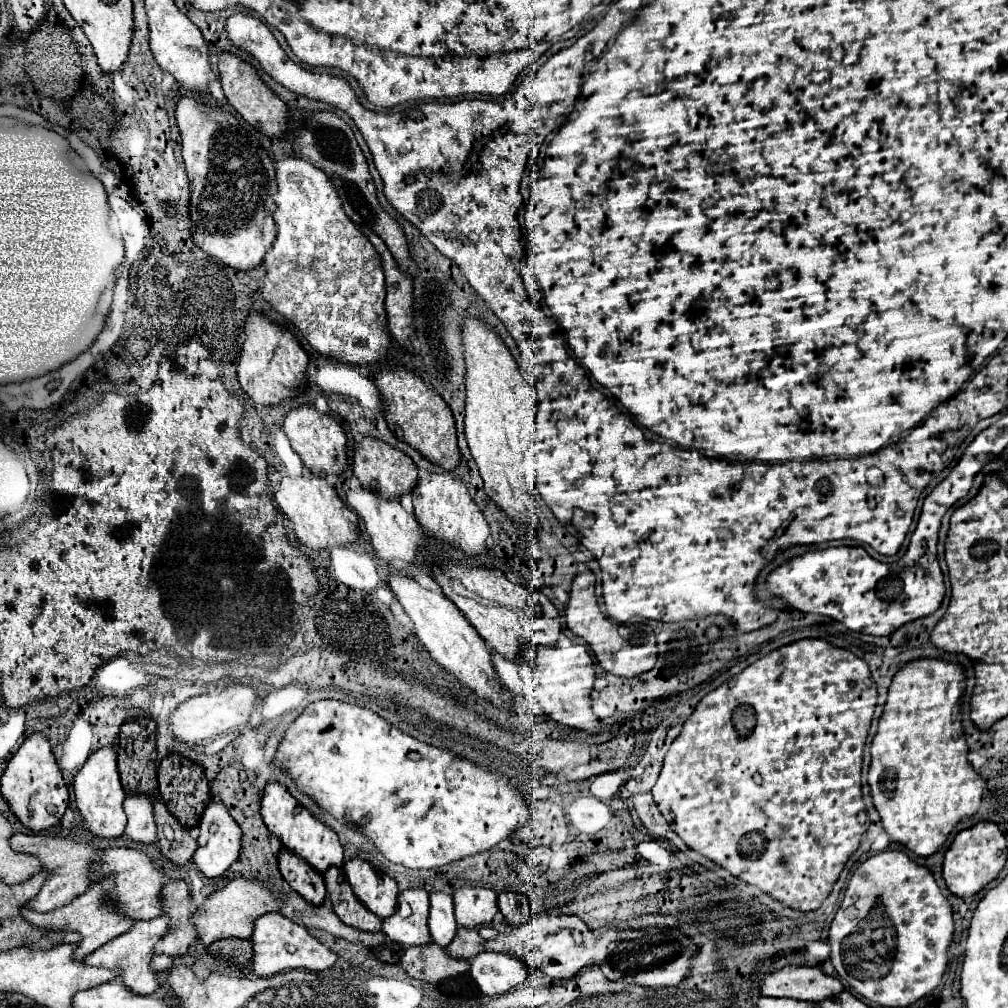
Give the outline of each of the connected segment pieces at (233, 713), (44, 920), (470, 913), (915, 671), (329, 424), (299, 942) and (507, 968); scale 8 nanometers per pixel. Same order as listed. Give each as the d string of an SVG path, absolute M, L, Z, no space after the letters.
M228 685L214 693L190 697L180 703L168 719L168 731L180 743L186 743L196 753L214 755L222 751L230 741L234 741L242 731L244 725L250 723L250 713L258 701L258 693L248 685Z
M108 877L108 879L104 879L100 885L96 883L96 885L90 887L86 893L82 893L82 895L78 895L76 899L72 899L70 903L66 903L64 907L58 907L58 909L48 911L48 913L38 913L38 911L22 909L20 915L22 915L30 925L34 925L34 927L38 927L38 929L44 929L44 931L54 929L54 931L76 931L76 933L80 933L82 939L80 939L80 943L78 943L78 947L76 947L76 951L74 951L72 957L74 957L76 961L82 961L86 955L90 955L92 951L96 951L98 947L102 947L102 945L108 943L110 939L114 939L114 937L118 937L118 935L126 933L126 931L134 925L134 921L128 919L128 917L124 917L124 915L120 915L120 913L114 909L112 903L106 903L104 893L110 891L110 889L112 889L112 879Z
M460 887L454 893L454 909L460 927L486 925L498 913L496 893L484 887Z
M920 659L904 665L892 679L888 701L880 717L878 733L872 741L872 763L868 773L868 785L874 807L880 815L884 831L892 843L908 847L918 857L934 855L956 829L962 819L972 817L982 799L984 781L968 763L968 747L962 735L960 723L952 721L952 709L962 695L962 671L954 665L940 663L936 659Z
M298 407L292 409L284 423L284 433L290 439L292 449L300 455L304 467L308 467L314 475L318 477L328 477L328 475L342 475L348 467L348 455L346 455L346 435L336 419L330 415L318 413L314 407Z
M266 913L260 915L254 921L254 931L250 937L252 943L252 959L250 959L250 969L258 977L270 977L280 971L288 969L308 969L308 971L324 971L334 965L336 955L324 947L320 941L316 941L306 927L292 923L288 917L282 913Z
M480 953L470 959L470 975L484 995L500 995L524 983L528 969L520 959L500 953Z

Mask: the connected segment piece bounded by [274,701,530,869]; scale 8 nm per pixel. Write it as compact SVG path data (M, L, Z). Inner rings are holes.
M316 701L312 705L308 705L292 723L290 727L286 729L286 735L282 737L280 745L278 745L278 751L274 755L274 765L278 769L282 769L284 773L288 773L292 777L292 781L296 783L296 787L308 795L320 809L324 809L326 813L330 813L334 819L338 821L346 821L346 823L354 823L356 827L362 829L364 837L368 841L374 843L374 847L390 861L390 863L398 863L398 865L404 865L404 867L410 867L410 869L434 869L434 867L442 867L442 865L448 865L452 861L458 861L462 857L468 857L468 855L474 855L474 853L480 853L480 851L486 851L490 847L494 847L498 841L506 839L512 831L516 831L518 827L526 825L530 821L530 809L524 801L524 797L520 795L520 791L508 781L504 779L502 775L496 775L496 773L488 773L486 769L482 767L476 767L472 763L468 763L466 759L462 757L456 757L452 755L450 751L444 751L444 749L436 749L436 747L430 747L426 743L420 743L418 739L412 739L410 735L406 735L404 731L400 731L398 727L390 725L388 721L384 721L380 715L376 715L374 711L370 709L364 709L364 707L356 707L356 705L350 705L350 703L342 703L342 701Z

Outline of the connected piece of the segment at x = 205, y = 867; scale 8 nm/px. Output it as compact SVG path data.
M212 799L198 825L198 847L192 857L194 865L206 877L220 877L240 851L240 827L228 815L226 807Z

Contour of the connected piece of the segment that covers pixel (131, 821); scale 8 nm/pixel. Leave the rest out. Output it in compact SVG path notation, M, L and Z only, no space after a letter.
M126 795L124 811L128 815L124 835L136 843L154 843L156 841L156 823L152 815L154 801L144 795Z

